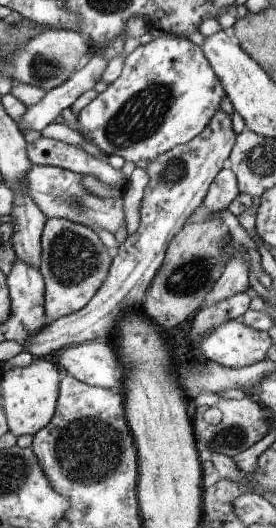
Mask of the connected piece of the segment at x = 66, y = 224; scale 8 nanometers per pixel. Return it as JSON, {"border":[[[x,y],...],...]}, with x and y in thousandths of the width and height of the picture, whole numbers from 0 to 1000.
{"border":[[[170,413],[149,445],[149,519],[163,532],[163,597],[178,608],[297,585],[373,540],[409,487],[333,432],[236,417]]]}

